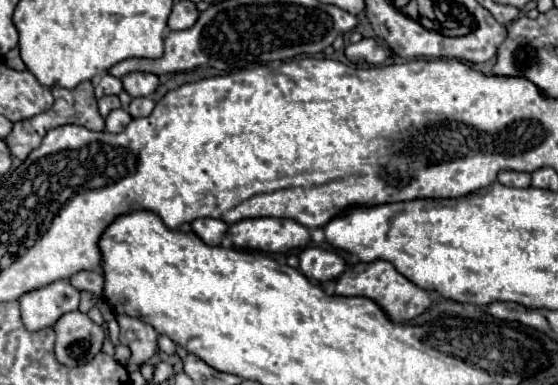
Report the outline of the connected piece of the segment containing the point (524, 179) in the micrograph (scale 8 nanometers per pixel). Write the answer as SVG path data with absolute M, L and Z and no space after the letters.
M502 171L498 175L498 181L502 185L510 187L530 187L530 173L518 173L518 171Z

